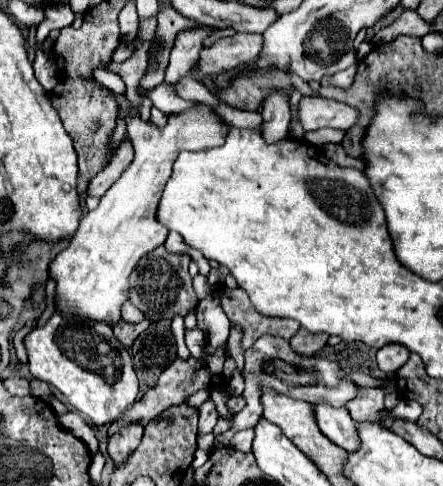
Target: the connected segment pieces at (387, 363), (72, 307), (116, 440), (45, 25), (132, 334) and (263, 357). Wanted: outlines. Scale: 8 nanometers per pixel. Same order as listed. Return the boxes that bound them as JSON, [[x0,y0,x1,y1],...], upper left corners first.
[[377,344,409,372],[49,90,227,328],[107,424,143,468],[35,2,75,42],[115,320,151,347],[215,336,355,446]]

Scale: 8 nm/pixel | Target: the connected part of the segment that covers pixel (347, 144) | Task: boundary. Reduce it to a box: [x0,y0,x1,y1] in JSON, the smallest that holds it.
[343,128,365,158]

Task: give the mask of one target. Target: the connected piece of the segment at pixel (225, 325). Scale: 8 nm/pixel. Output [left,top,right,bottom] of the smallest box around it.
[197,294,231,352]

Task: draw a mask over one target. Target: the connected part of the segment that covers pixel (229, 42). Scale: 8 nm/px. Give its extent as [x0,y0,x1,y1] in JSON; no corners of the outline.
[197,32,263,74]

